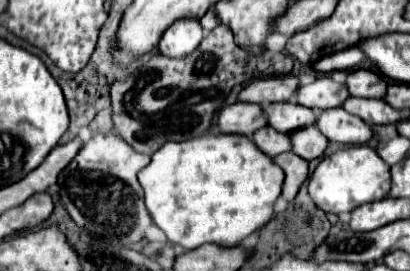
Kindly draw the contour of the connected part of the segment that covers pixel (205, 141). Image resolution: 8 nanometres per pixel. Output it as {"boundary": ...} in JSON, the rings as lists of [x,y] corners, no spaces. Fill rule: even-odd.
{"boundary":[[[204,134],[192,140],[164,144],[152,156],[152,162],[138,172],[138,182],[144,188],[146,208],[154,224],[170,242],[180,244],[184,250],[194,250],[208,242],[236,246],[246,236],[260,230],[272,218],[274,202],[282,192],[284,170],[242,134]]]}

